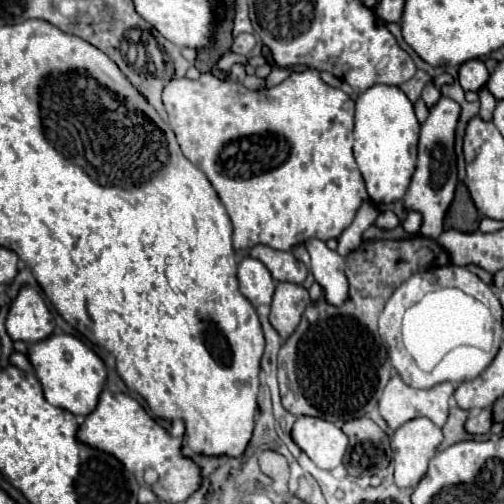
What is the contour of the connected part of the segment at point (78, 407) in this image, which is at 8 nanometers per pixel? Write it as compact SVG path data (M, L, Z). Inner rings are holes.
M65 333L51 335L43 341L37 341L29 349L29 361L33 363L35 373L43 385L43 393L51 405L83 417L97 407L99 395L107 383L107 369L83 341Z

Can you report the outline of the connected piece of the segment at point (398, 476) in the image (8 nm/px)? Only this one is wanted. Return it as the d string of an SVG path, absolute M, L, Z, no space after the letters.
M417 417L401 425L391 437L395 483L415 487L427 473L429 459L437 453L443 439L441 429L427 417Z

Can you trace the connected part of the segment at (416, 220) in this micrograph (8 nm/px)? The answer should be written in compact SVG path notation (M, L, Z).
M409 211L407 219L403 221L403 229L405 229L407 233L415 235L415 233L419 233L419 227L421 227L421 221L423 221L423 217L421 217L421 213L419 213L419 211Z

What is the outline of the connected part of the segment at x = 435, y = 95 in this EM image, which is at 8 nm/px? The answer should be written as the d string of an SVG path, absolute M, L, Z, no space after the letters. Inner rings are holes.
M427 83L427 85L423 87L421 97L423 97L423 101L427 103L427 107L431 107L431 105L435 105L435 101L439 101L441 93L439 93L439 89L437 89L433 83Z

